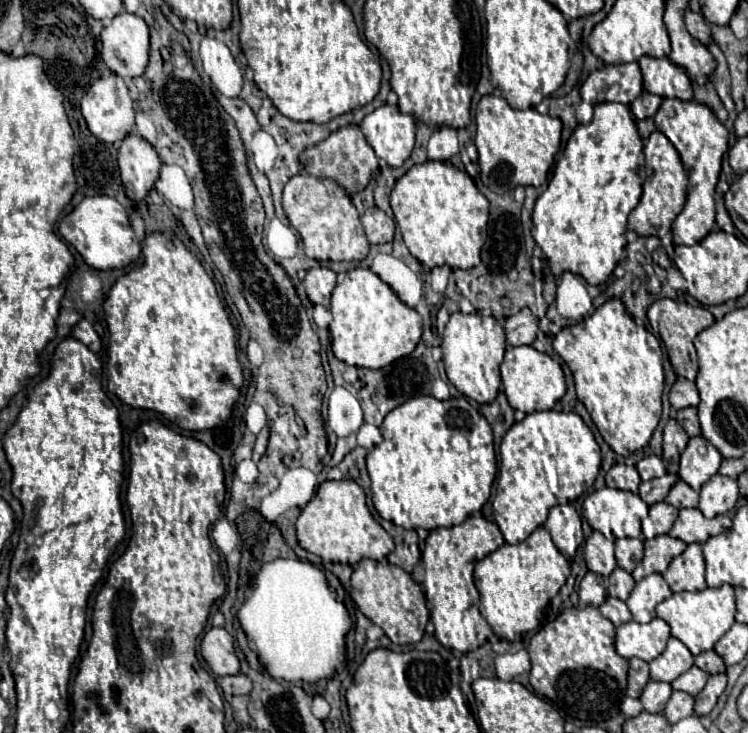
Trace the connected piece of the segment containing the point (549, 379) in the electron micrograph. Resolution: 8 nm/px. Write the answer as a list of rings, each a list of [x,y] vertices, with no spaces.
[[[529,345],[507,347],[505,359],[501,363],[501,377],[509,405],[523,413],[553,409],[553,405],[565,395],[565,377],[561,365],[553,361],[547,353],[539,353]]]

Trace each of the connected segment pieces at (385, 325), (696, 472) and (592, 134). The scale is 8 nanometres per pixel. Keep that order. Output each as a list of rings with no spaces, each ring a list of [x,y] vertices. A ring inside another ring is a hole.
[[[357,267],[341,275],[331,295],[331,313],[333,353],[347,365],[367,369],[387,367],[395,359],[409,355],[421,339],[421,315],[407,307],[371,269]]]
[[[703,435],[691,437],[685,451],[681,453],[679,477],[699,491],[701,485],[717,473],[721,461],[721,453]]]
[[[597,103],[591,123],[577,125],[571,133],[563,155],[555,163],[553,177],[547,191],[537,199],[532,214],[531,233],[535,243],[543,249],[549,259],[551,271],[559,277],[565,269],[581,275],[589,285],[603,285],[613,273],[615,265],[623,257],[627,239],[627,215],[635,209],[641,197],[639,167],[645,165],[643,141],[639,137],[635,119],[629,105],[623,103]]]

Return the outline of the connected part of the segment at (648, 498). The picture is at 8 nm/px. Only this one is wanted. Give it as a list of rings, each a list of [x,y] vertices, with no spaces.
[[[663,475],[659,479],[651,479],[651,481],[643,481],[639,485],[639,495],[641,499],[647,503],[647,505],[653,505],[653,503],[659,503],[667,497],[669,489],[673,487],[673,483],[677,481],[677,475]]]

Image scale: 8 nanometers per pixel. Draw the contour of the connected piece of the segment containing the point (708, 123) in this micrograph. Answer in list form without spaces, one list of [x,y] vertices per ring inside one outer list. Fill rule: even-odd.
[[[663,99],[655,115],[655,125],[661,133],[667,135],[667,139],[679,151],[689,177],[689,193],[683,211],[673,221],[673,239],[677,245],[695,245],[715,225],[714,195],[723,155],[729,149],[728,131],[719,123],[715,113],[707,105],[695,101],[681,101],[681,99]]]

